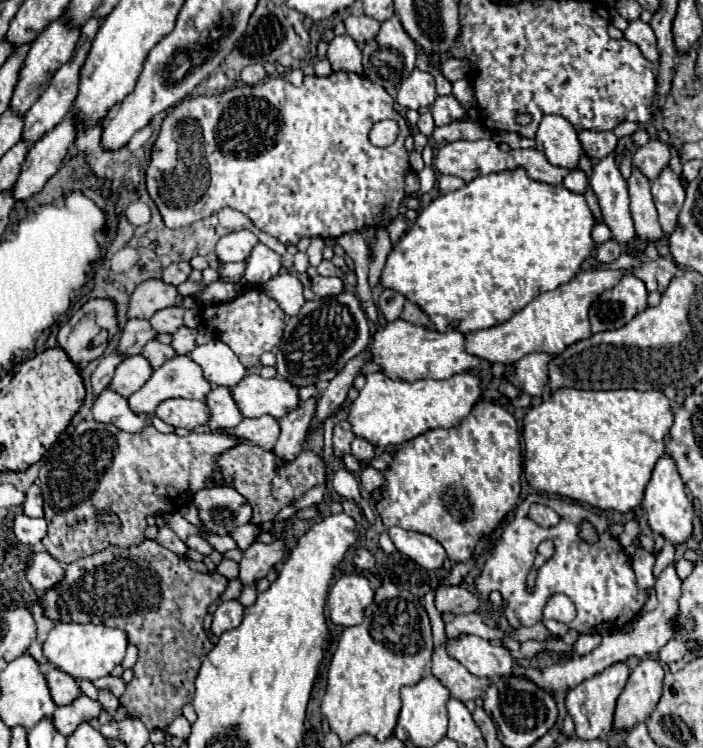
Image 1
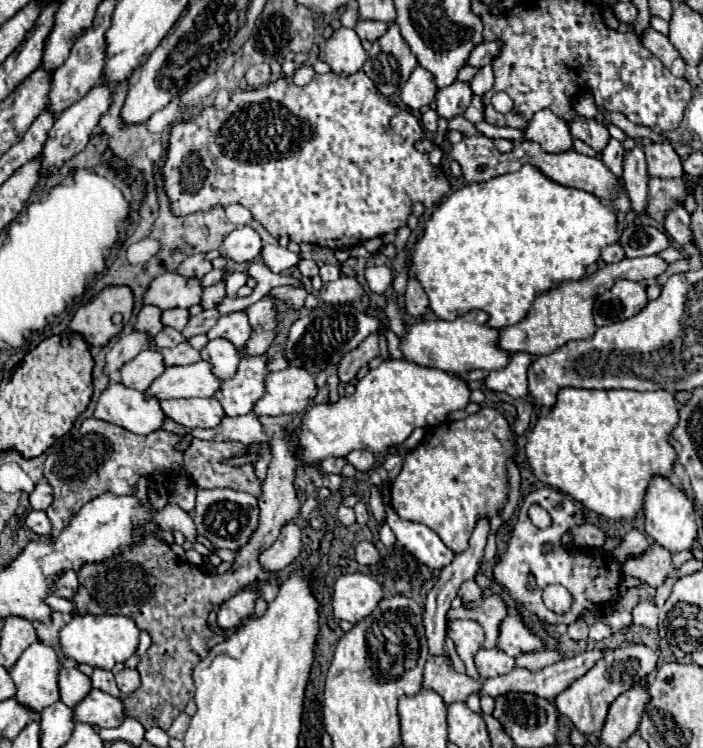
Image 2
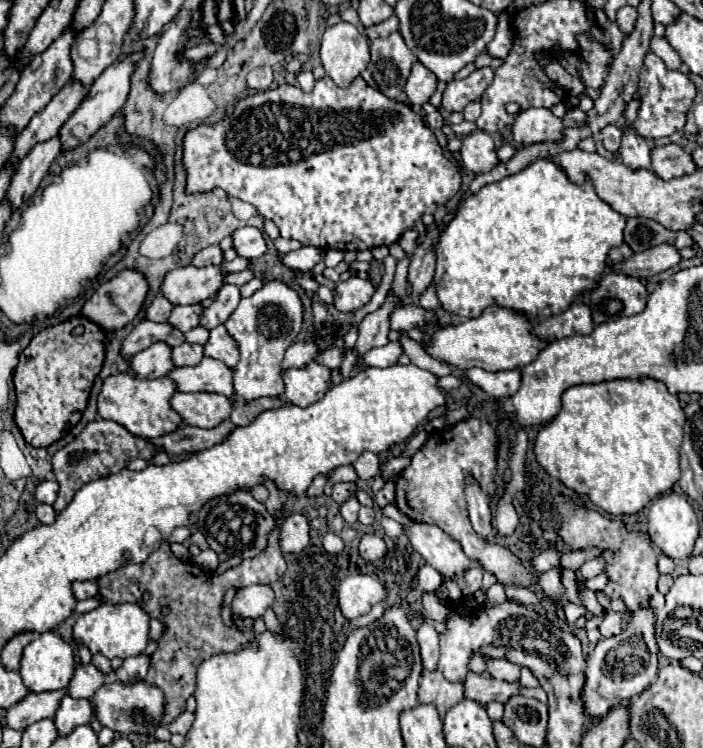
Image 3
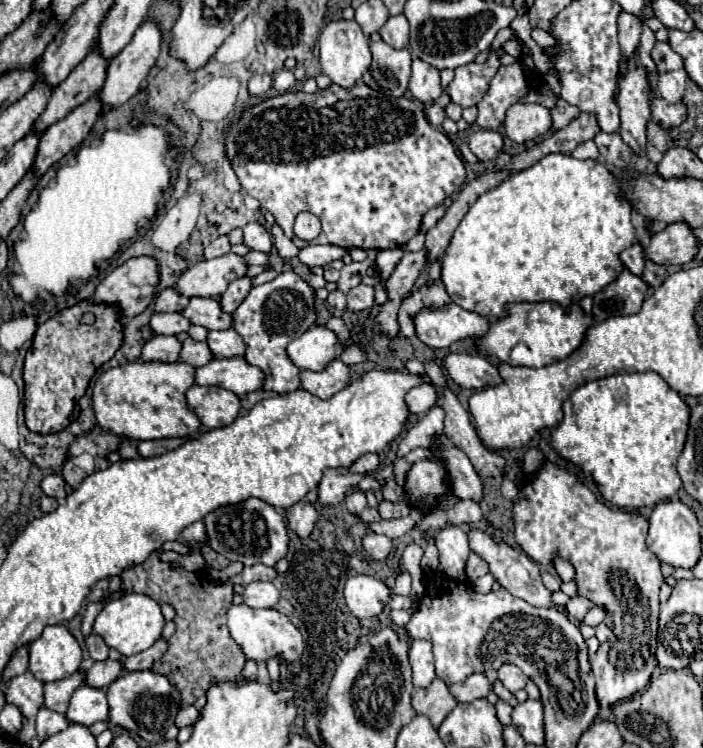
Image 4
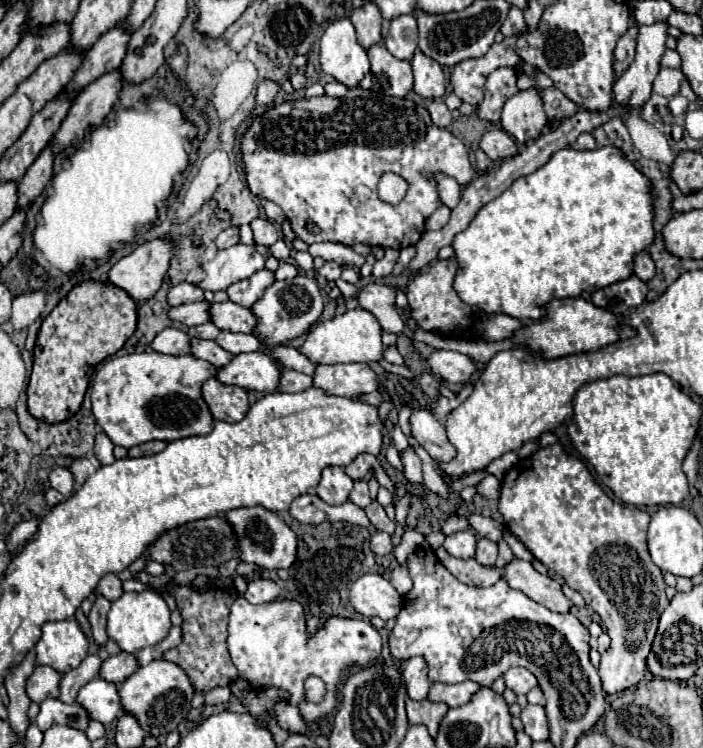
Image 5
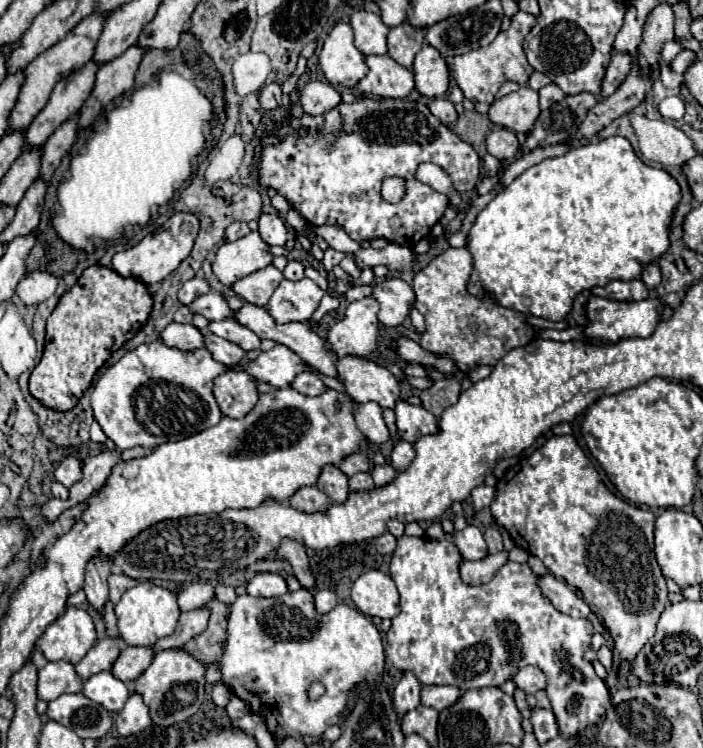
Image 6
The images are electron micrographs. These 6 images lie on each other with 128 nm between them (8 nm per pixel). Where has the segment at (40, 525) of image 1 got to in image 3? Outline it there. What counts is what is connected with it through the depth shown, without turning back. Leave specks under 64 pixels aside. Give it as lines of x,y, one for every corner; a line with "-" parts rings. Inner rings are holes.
38,504
36,518
38,518
40,524
52,524
52,520
56,520
56,512
48,504

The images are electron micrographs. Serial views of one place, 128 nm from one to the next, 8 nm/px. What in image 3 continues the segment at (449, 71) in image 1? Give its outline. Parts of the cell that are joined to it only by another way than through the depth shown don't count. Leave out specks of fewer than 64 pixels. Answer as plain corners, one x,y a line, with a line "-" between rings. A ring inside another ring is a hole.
506,12
498,14
498,28
496,28
496,36
494,40
486,46
486,52
492,58
504,58
512,48
512,24
510,18
506,16

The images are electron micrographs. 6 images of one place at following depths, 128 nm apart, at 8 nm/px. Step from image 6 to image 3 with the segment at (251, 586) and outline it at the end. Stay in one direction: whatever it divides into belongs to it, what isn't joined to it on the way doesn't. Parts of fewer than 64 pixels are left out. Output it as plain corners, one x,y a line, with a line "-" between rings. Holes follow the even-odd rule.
246,586
240,588
232,600
230,614
234,620
246,620
246,618
258,618
266,612
268,606
274,602
274,592
270,586

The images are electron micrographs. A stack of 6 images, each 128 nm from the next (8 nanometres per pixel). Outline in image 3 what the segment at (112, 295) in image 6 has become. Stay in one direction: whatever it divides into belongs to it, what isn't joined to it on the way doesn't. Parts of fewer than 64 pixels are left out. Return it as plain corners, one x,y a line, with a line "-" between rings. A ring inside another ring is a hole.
74,316
58,326
42,330
24,348
20,364
14,370
14,422
30,446
52,446
82,418
90,388
102,368
104,338
106,334
96,324
84,320
84,316
-
80,326
82,332
76,332

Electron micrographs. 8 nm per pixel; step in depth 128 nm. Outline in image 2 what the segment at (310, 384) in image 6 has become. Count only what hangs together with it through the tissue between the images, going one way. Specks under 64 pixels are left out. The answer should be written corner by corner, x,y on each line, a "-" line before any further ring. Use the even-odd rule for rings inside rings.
234,312
234,314
228,314
228,316
222,316
216,326
206,334
210,340
214,336
222,336
226,340
230,340
238,352
242,350
242,346
248,342
250,338
250,326
248,326
248,318
244,312
-
242,352
240,356
242,360
236,376
222,382
222,388
218,392
224,414
230,418
252,412
252,404
264,394
264,376
268,374
266,356
244,358

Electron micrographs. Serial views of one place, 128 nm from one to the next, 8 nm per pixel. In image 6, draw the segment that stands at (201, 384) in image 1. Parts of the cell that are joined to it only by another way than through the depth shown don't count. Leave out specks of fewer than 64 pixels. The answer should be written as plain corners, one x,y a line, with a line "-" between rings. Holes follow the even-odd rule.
276,344
268,352
260,352
256,360
252,360
244,372
256,382
266,382
274,388
288,388
296,374
304,372
306,364
286,346

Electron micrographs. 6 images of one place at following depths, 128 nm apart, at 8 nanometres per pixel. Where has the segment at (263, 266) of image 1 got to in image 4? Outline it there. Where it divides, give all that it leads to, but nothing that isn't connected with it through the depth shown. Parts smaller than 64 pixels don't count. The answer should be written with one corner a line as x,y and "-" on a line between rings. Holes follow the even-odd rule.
308,246
304,250
300,250
298,260
302,264
306,264
308,268
316,268
316,266
326,266
332,260
340,260
346,254
344,248
340,246

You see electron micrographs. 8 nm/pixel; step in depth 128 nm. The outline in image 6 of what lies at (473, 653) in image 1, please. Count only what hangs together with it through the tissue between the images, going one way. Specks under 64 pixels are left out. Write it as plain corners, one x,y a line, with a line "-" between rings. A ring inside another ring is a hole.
532,666
520,668
520,670
514,674
512,680
514,680
516,688
524,690
526,694
536,694
538,690
546,688
546,676
544,676
538,668
532,668

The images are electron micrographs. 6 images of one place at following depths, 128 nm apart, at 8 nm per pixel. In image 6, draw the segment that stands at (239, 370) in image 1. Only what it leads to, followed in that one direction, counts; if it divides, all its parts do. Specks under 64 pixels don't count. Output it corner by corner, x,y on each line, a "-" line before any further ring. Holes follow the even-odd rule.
226,318
226,320
220,320
220,322
210,322
208,328
216,336
238,344
246,352
260,350
260,338
252,330
244,328
242,324
236,324
236,320
232,320
232,318

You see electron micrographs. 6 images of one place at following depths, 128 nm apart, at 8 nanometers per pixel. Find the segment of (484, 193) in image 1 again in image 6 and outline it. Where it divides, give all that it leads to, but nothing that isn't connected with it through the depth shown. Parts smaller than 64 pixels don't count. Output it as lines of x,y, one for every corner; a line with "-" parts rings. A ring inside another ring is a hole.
610,136
610,138
604,138
594,144
570,148
564,156
546,158
540,164
528,168
510,186
506,186
504,192
500,192
492,202
488,202
486,208
476,216
476,220
468,232
468,242
466,242
466,248
474,258
474,268
472,268
466,288
472,296
476,296
480,300
492,300
498,306
504,306
504,308
510,308
510,310
516,310
522,314
530,314
530,316
540,316
540,318
548,318
548,320
562,320
566,314
570,314
572,302
580,292
592,290
596,286
604,286
612,280
636,280
636,278
640,278
642,266
646,262
656,260
660,254
664,254
668,250
668,244
670,244
668,242
668,226
670,226
670,220
672,220
678,200
680,200
680,186
676,184
676,180
666,170
646,166
634,154
630,142
622,136

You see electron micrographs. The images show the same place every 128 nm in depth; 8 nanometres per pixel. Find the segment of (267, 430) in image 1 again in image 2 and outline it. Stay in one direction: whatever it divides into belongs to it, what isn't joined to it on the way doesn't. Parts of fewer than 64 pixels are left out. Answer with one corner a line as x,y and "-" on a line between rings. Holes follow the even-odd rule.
244,414
244,416
236,416
236,418
228,418
224,416
222,422
216,428
210,430
188,430
180,424
176,424
174,420
164,420
162,424
164,430
174,432
174,434
192,434
194,438
202,438
202,440
238,440
242,444
250,444
250,446
258,446
260,458
256,462
256,474
260,476
260,480
264,480
266,476
266,468
270,464
270,440
266,436
264,426
260,424
260,420
254,414

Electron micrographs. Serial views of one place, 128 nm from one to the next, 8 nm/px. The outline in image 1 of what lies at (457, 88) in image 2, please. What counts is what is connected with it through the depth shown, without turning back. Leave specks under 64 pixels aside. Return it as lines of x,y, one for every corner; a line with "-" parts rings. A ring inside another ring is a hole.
452,94
450,96
438,96
436,102
430,106
430,112
434,116
436,126
446,126
446,124
462,120
466,116
464,108
460,108
458,100

